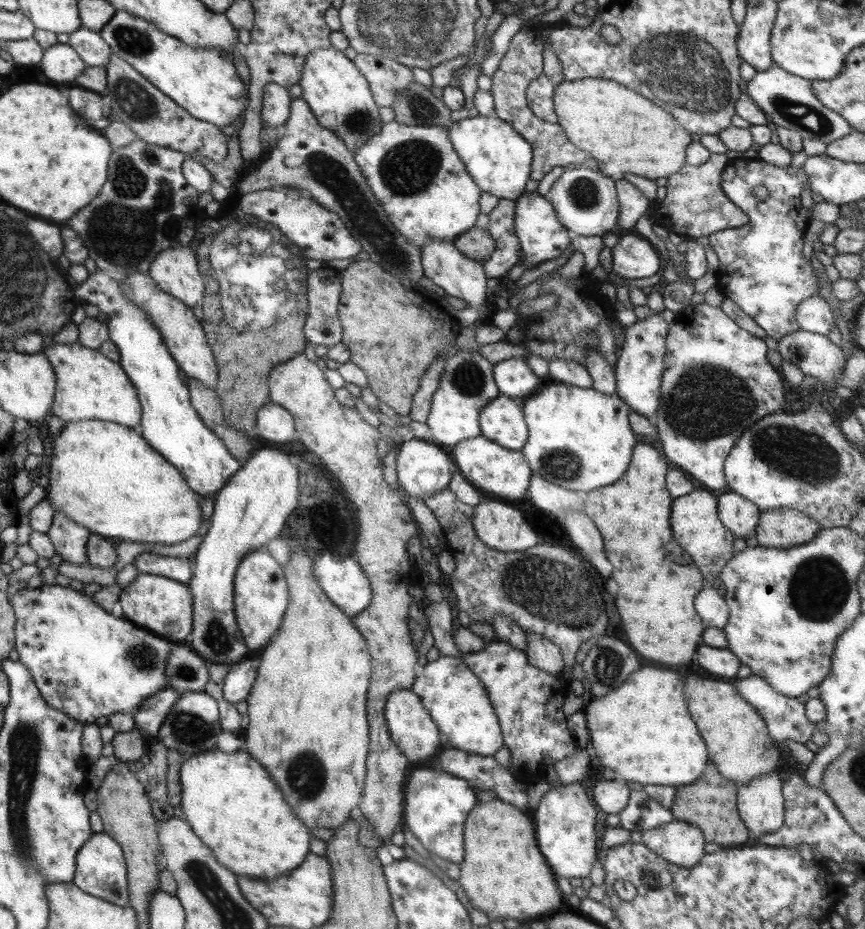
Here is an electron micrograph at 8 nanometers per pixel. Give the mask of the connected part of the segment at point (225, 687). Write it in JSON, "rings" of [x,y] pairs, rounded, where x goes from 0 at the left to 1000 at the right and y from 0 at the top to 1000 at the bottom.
{"rings":[[[283,707],[279,712],[262,717],[257,736],[257,748],[265,758],[274,760],[284,752],[291,734],[295,732],[295,716]]]}

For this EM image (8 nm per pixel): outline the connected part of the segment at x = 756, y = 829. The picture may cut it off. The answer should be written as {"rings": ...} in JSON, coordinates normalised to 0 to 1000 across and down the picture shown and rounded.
{"rings":[[[894,830],[851,847],[851,871],[867,902],[883,900],[905,890],[904,841]]]}

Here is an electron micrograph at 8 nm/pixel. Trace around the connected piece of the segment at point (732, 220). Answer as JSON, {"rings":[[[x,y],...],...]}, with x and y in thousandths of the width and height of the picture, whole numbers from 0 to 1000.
{"rings":[[[822,165],[813,177],[799,179],[791,174],[780,187],[770,192],[770,208],[766,215],[755,217],[751,228],[754,239],[762,241],[773,251],[790,254],[792,257],[820,254],[830,248],[859,243],[864,239],[864,233],[836,209],[831,201],[834,183],[842,173],[838,165]]]}

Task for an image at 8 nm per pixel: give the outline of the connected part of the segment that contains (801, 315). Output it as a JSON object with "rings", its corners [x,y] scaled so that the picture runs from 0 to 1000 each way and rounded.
{"rings":[[[946,316],[925,325],[918,342],[926,355],[949,362],[955,362],[964,350],[958,328]]]}

